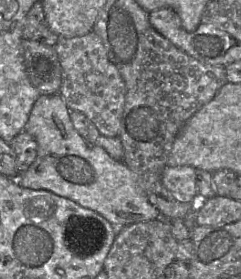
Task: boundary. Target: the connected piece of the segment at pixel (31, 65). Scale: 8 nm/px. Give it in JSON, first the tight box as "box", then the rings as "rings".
{"box":[22,39,62,95],"rings":[[[23,39],[22,49],[26,73],[32,85],[41,95],[59,94],[62,69],[54,47]]]}

